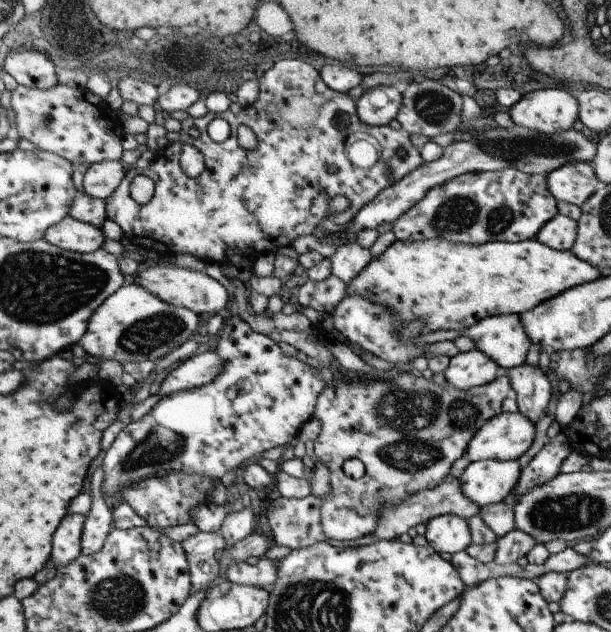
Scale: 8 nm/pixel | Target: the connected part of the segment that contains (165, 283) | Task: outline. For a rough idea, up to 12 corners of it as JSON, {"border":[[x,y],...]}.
{"border":[[145,264],[135,284],[200,316],[224,314],[227,288],[205,272]]}

